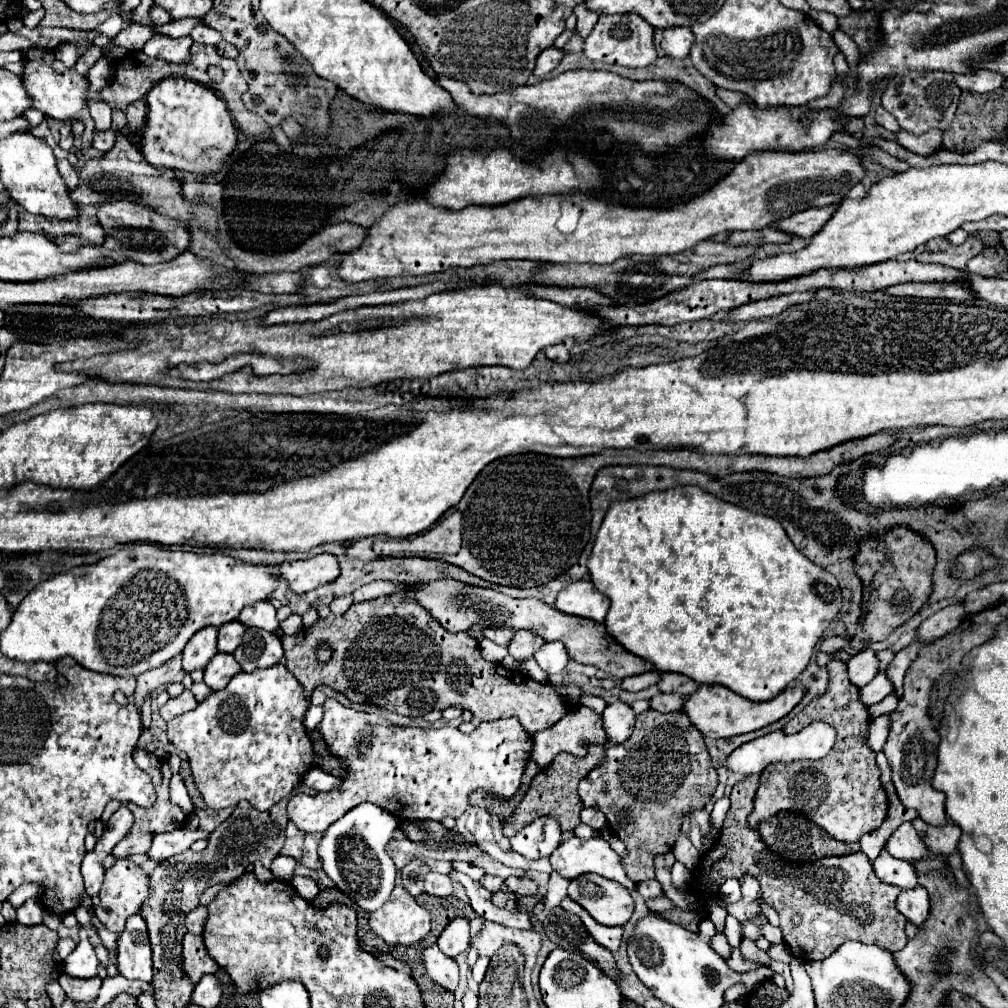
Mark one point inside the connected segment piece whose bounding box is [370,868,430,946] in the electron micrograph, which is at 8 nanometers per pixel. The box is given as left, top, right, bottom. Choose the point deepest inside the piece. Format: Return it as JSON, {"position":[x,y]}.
{"position":[400,921]}

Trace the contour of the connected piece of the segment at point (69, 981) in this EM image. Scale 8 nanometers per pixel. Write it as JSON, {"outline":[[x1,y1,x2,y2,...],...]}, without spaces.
{"outline":[[62,974,58,984,62,986,62,990,66,992,66,996,74,1002,92,1002,98,998,98,992,100,992,100,976,94,976,94,978,72,978,68,974]]}

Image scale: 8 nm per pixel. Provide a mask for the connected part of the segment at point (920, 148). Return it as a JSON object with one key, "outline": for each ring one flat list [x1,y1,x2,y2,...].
{"outline":[[932,128,932,132,920,134,920,136,900,130,900,132,895,133,895,137,900,146,904,146,910,152,922,154,922,156,928,156,928,154,936,152,940,148,940,144,942,144,942,132,936,130,936,128]]}

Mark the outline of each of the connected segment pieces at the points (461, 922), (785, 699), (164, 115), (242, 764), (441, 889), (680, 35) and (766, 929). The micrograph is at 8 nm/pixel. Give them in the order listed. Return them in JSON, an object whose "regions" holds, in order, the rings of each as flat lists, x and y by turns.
{"regions":[[[456,918,452,920,440,934,438,938,438,948,448,956,448,958,456,958,458,954,462,954,468,944,470,944,470,922,466,918]],[[702,686,696,694,686,698,684,712,690,716,692,724,708,738,730,738,736,734,746,734,752,730,760,730,780,718,784,718,806,694,804,686,792,686,780,692,780,696,766,702,752,702,748,698,738,696,736,692,724,686]],[[166,78,148,92,148,114,140,132,140,154,148,164,210,176,224,168,236,144,238,130,228,106,206,86,186,78]],[[276,664,266,670,238,672,224,690,210,692,194,710,170,720,166,736,182,752,180,756,190,762,194,782,208,808,222,810,248,800,256,810,268,810,280,798,288,796,314,764,312,742,304,728,306,710,308,702,300,682,284,664]],[[428,872,428,876,424,878,424,892,432,894,432,896,450,896,452,894,450,878,444,874]],[[676,26,676,28,664,30,662,48,670,58,686,58,690,54,692,42,694,42,692,30,684,26]],[[760,916,754,918,754,924,758,924,758,926,762,928,762,934,764,934,764,938,766,938,768,942,772,942,772,944,782,944,782,942,784,942,784,936,782,936,782,930,780,930,780,928,776,928,776,926,772,926,772,924,762,924,762,922,760,922]]]}

